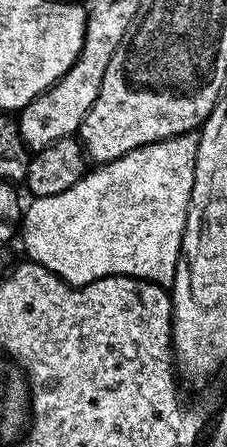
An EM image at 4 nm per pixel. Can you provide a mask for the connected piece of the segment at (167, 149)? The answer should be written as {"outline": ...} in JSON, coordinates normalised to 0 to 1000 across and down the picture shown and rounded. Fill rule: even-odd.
{"outline":[[[850,298],[784,300],[767,309],[727,309],[700,318],[674,318],[648,327],[599,331],[581,340],[564,340],[489,362],[445,365],[427,376],[366,389],[348,407],[317,412],[317,421],[300,421],[247,438],[150,443],[137,450],[137,461],[128,454],[110,463],[88,499],[88,541],[97,532],[97,550],[115,557],[110,575],[137,586],[172,586],[181,595],[211,600],[247,620],[278,622],[304,640],[383,640],[445,622],[471,622],[498,613],[542,613],[568,622],[630,622],[656,631],[687,633],[692,640],[762,642],[793,555],[802,553],[802,530],[819,508],[819,485],[828,483],[828,456],[846,438],[846,403],[855,400],[868,338],[872,311]]]}

